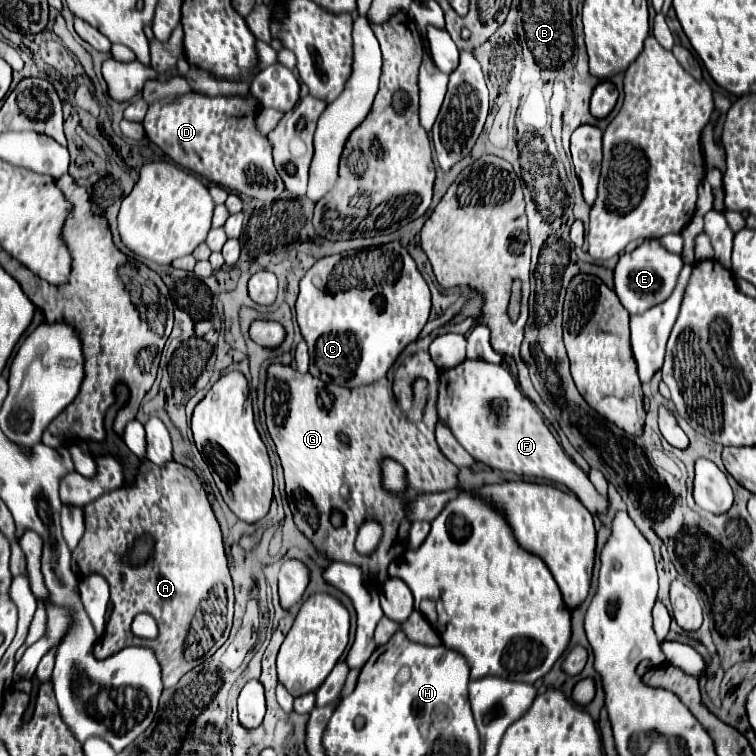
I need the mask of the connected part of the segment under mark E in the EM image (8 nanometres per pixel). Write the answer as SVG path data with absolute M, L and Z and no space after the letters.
M657 239L643 241L635 251L623 253L619 257L615 267L615 293L629 313L645 313L671 295L681 267L681 255L669 253L665 247L659 245Z

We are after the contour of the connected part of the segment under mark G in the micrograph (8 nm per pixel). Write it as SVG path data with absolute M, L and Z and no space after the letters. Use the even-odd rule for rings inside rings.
M429 355L419 361L425 361L419 377L429 383L429 399L423 415L415 421L403 413L395 413L395 397L387 379L373 385L347 389L327 385L311 373L303 375L289 365L273 363L267 369L267 429L281 457L295 525L321 553L333 561L359 565L367 583L375 581L377 585L383 585L389 563L403 555L407 543L407 537L401 535L401 525L405 519L401 501L381 489L381 459L391 457L401 461L401 465L407 469L407 479L417 493L437 493L457 487L459 469L441 453L435 441L439 369L433 365ZM331 511L341 511L345 517L339 529L335 529L329 521ZM369 517L381 521L385 531L385 549L375 549L369 557L365 557L355 551L355 537L361 521L369 521Z

